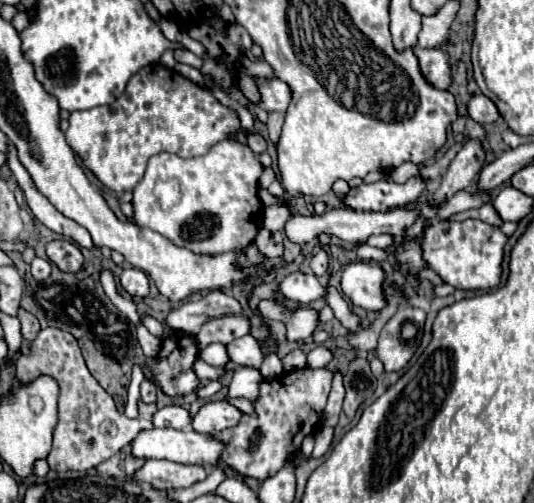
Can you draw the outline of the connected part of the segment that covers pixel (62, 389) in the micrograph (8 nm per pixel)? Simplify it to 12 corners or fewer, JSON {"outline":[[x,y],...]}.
{"outline":[[43,328],[17,380],[59,384],[51,470],[89,470],[153,422],[119,414],[77,340]]}

